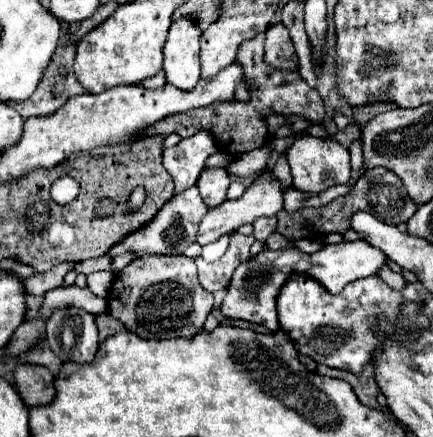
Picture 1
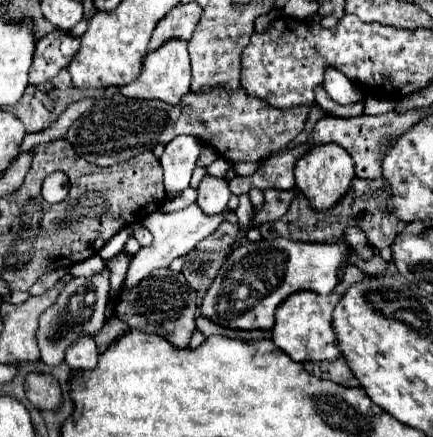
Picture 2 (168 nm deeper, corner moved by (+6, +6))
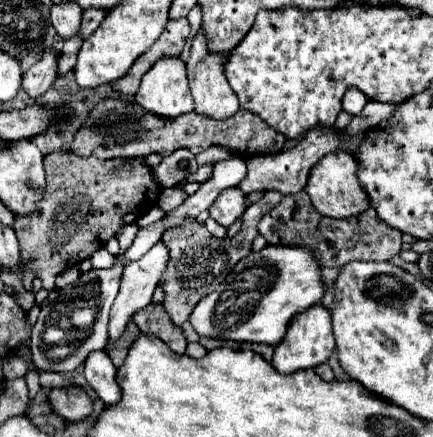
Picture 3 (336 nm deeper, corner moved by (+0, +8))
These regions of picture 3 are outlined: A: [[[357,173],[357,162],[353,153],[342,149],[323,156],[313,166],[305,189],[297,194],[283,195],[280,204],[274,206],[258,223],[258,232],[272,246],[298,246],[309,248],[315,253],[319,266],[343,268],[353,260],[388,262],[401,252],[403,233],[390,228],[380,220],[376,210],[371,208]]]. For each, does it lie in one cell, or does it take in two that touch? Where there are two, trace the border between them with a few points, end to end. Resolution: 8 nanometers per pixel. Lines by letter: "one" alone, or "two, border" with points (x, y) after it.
A: two, border (305, 189), (304, 191), (313, 207), (328, 217), (344, 218), (358, 215), (369, 206)

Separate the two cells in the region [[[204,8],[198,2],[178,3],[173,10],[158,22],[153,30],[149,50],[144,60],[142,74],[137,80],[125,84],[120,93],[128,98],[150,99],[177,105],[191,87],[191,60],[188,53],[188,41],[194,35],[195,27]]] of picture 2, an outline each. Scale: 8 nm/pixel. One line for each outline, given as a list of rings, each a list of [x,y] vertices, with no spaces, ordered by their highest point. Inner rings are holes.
[[[198,2],[178,3],[173,10],[158,22],[153,30],[148,53],[158,49],[171,39],[189,41],[194,35],[195,27],[203,14],[204,8]]]
[[[171,39],[153,52],[147,53],[142,74],[139,74],[134,82],[122,86],[120,93],[128,98],[159,100],[171,105],[179,104],[182,96],[185,96],[191,87],[191,60],[187,47],[187,40]]]

